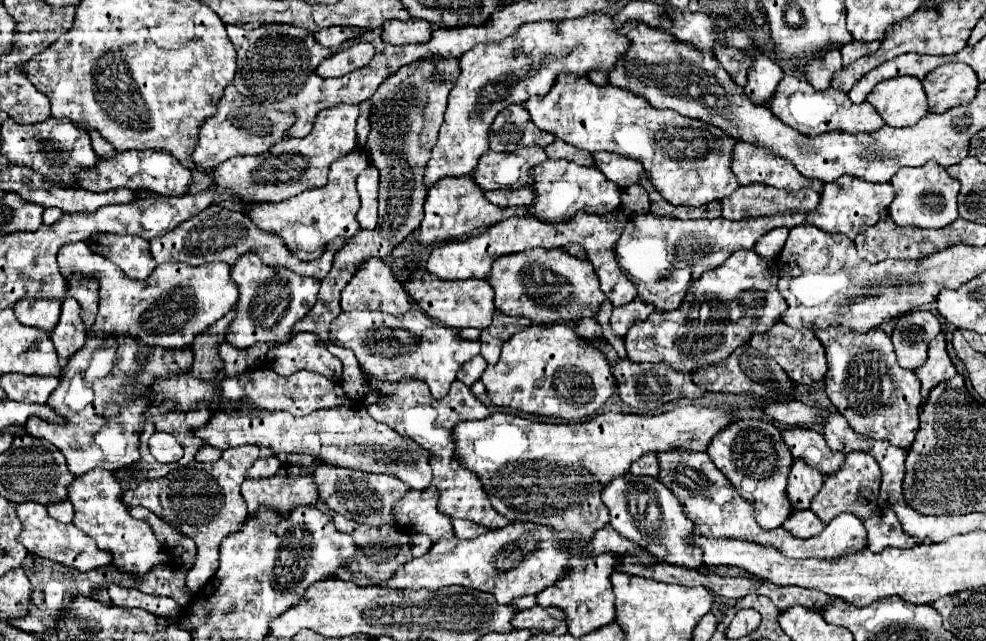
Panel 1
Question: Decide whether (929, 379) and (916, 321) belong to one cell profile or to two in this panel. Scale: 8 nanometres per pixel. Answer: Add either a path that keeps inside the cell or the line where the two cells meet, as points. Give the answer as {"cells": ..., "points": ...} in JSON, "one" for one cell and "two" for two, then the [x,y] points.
{"cells":"two","points":[[914,371],[926,363],[930,342],[934,338],[936,338],[936,336],[941,331]]}

